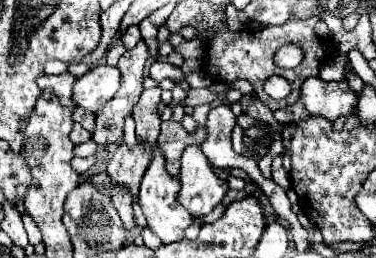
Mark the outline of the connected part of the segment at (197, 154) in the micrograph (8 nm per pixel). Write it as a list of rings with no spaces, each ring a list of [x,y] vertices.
[[[190,145],[184,149],[178,179],[180,191],[176,201],[194,217],[210,213],[228,191],[228,183],[212,173],[212,169],[208,167],[208,159],[198,145]]]

